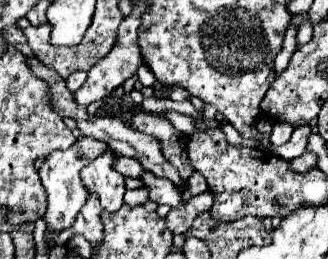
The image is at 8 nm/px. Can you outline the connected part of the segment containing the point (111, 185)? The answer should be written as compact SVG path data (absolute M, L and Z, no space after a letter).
M107 149L81 171L81 179L89 193L97 193L103 209L111 213L119 211L125 195L125 177L119 175L119 171L115 171L113 167L117 157L119 155Z

